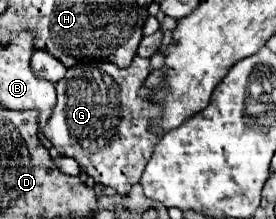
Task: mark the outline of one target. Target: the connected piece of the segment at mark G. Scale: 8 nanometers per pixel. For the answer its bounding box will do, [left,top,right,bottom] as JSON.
[45,56,163,196]

